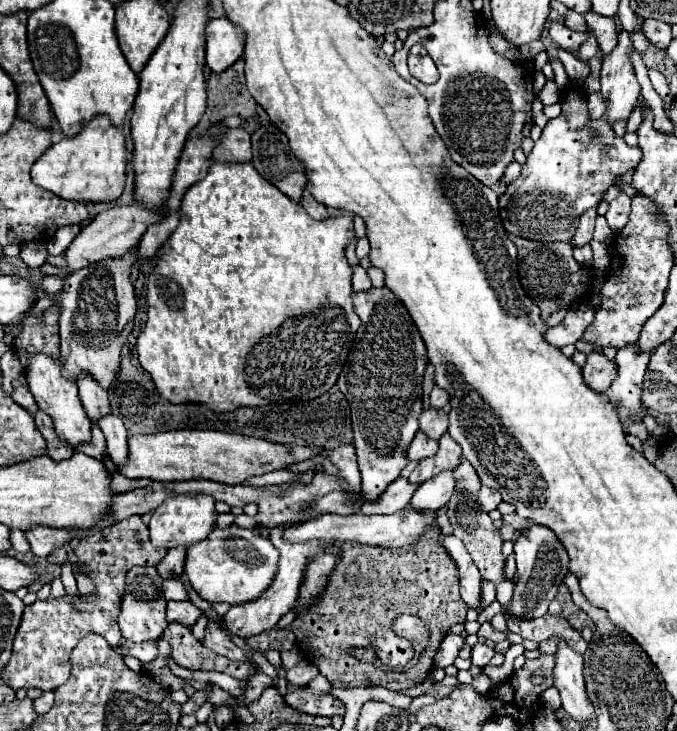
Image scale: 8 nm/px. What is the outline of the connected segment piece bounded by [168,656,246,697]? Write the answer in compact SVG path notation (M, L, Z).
M171 656L168 657L168 662L170 662L170 668L172 668L172 672L174 672L176 676L180 676L180 678L216 684L225 691L227 691L230 695L235 697L239 697L241 694L244 694L245 692L245 683L236 680L235 678L227 674L217 671L200 670L196 670L191 673L190 670L184 670L184 668L176 666L176 663L174 662Z

